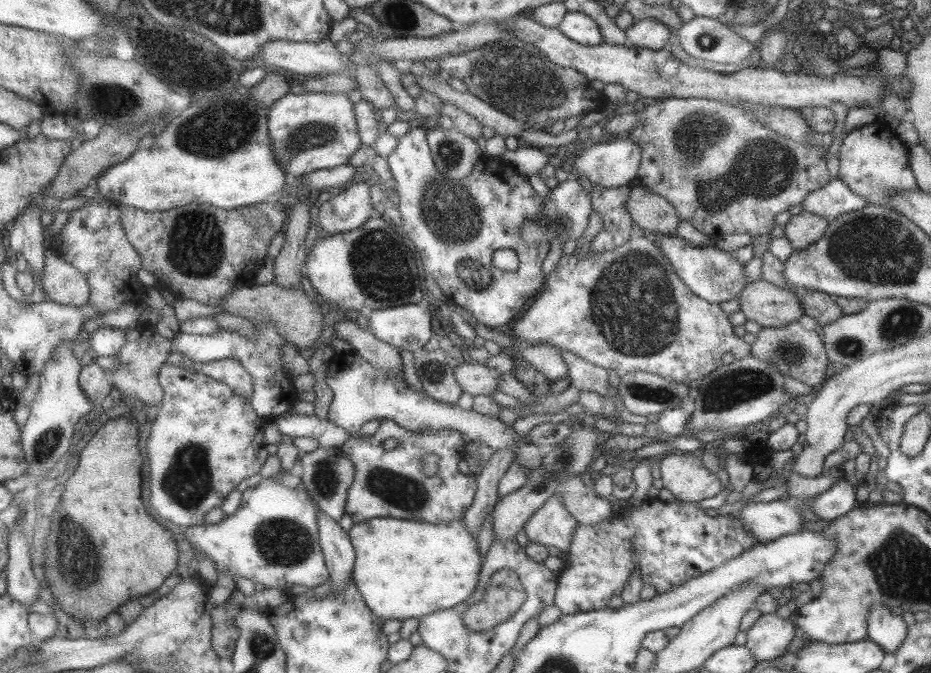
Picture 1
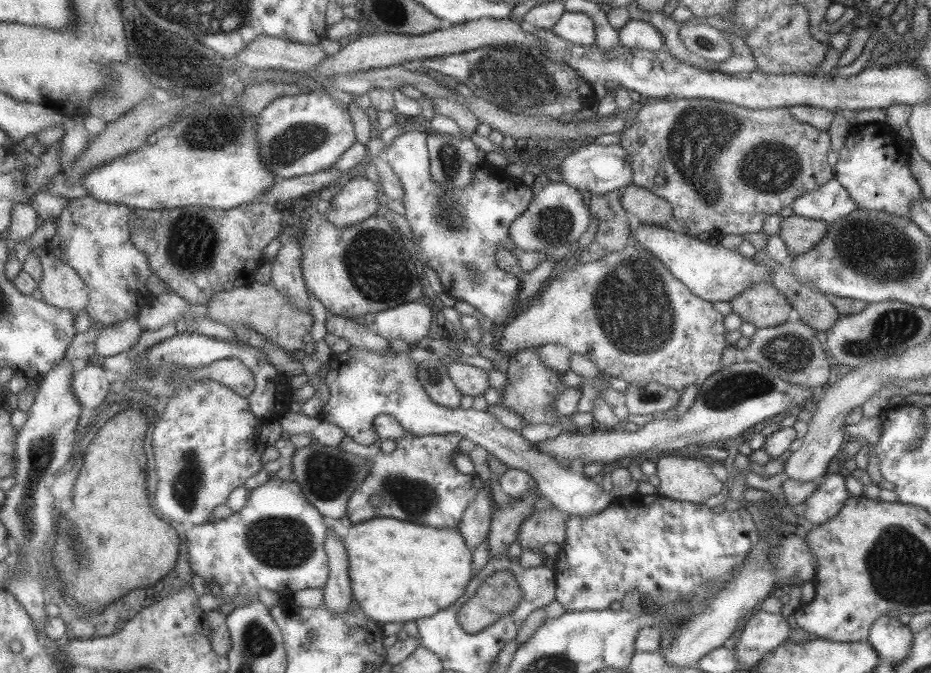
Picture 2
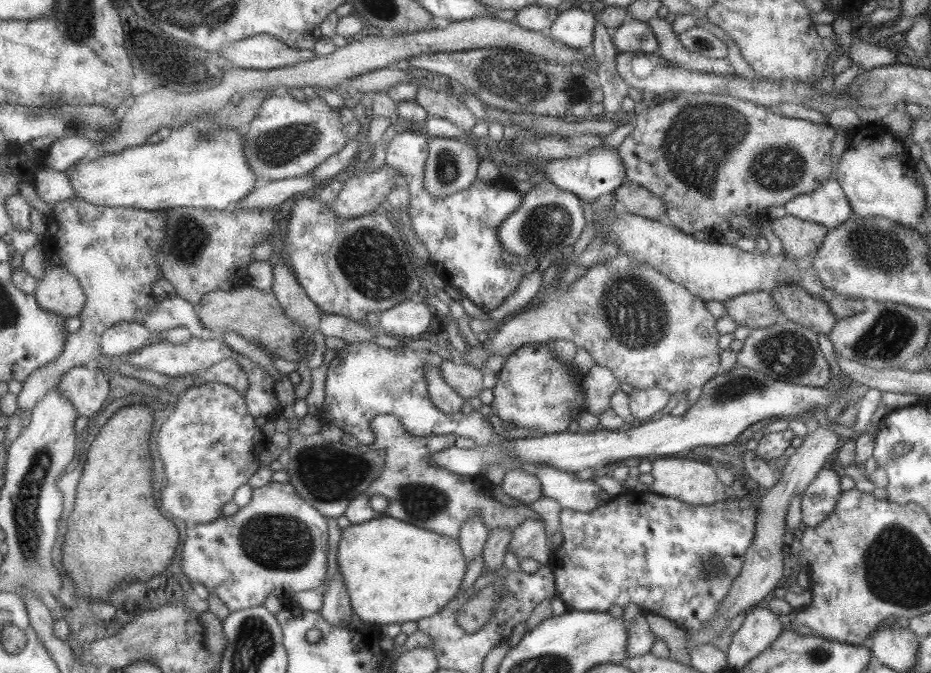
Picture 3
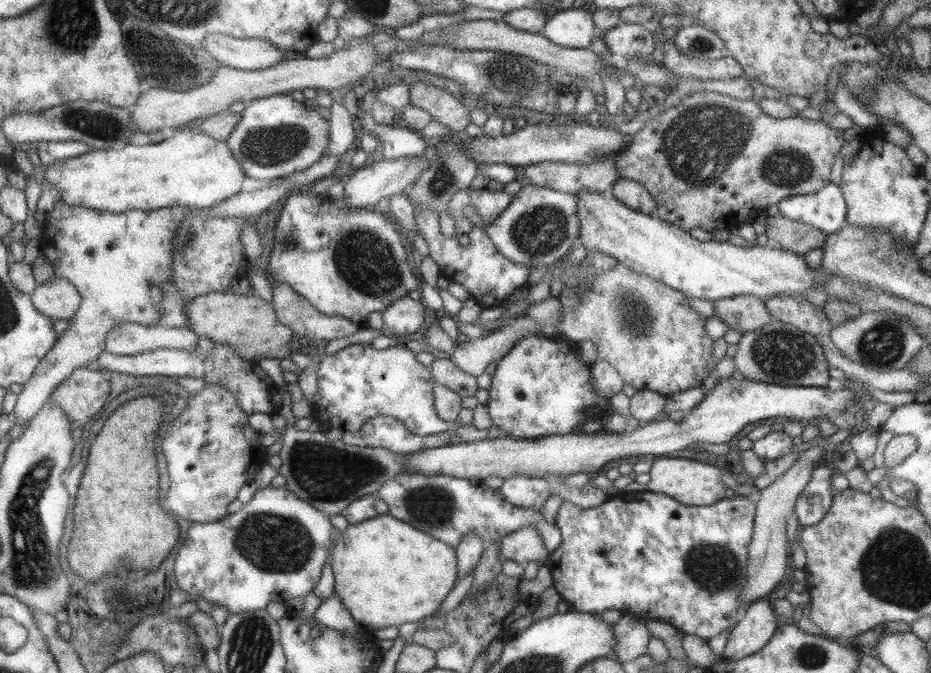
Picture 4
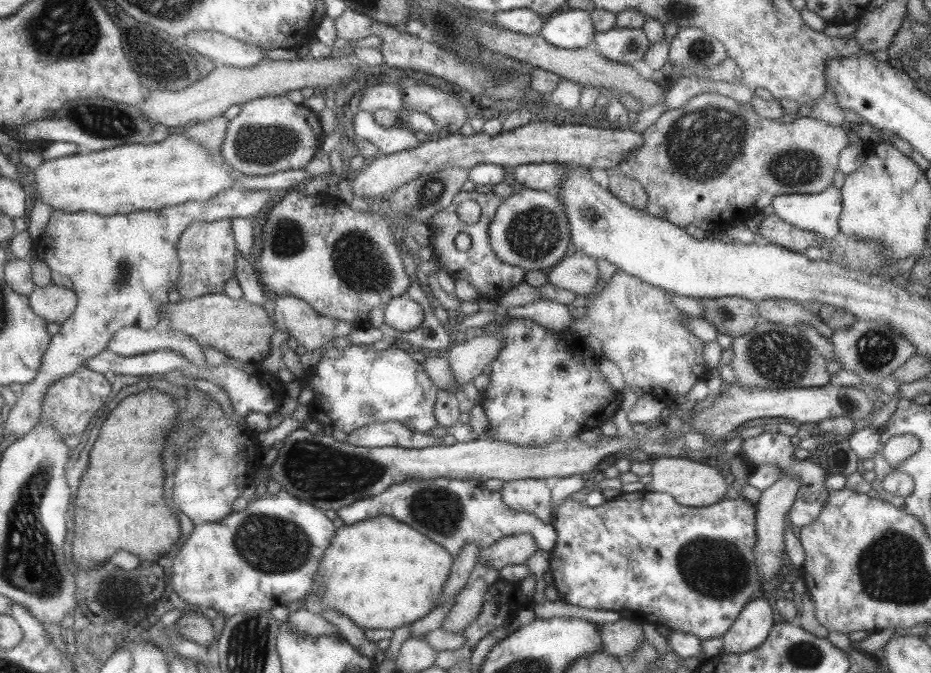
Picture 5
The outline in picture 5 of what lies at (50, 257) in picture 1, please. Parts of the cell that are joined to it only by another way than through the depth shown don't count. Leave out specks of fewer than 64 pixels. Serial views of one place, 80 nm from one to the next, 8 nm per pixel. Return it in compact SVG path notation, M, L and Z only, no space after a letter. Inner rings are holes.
M53 284L36 287L26 297L31 311L45 323L63 323L73 314L77 304L73 291Z

